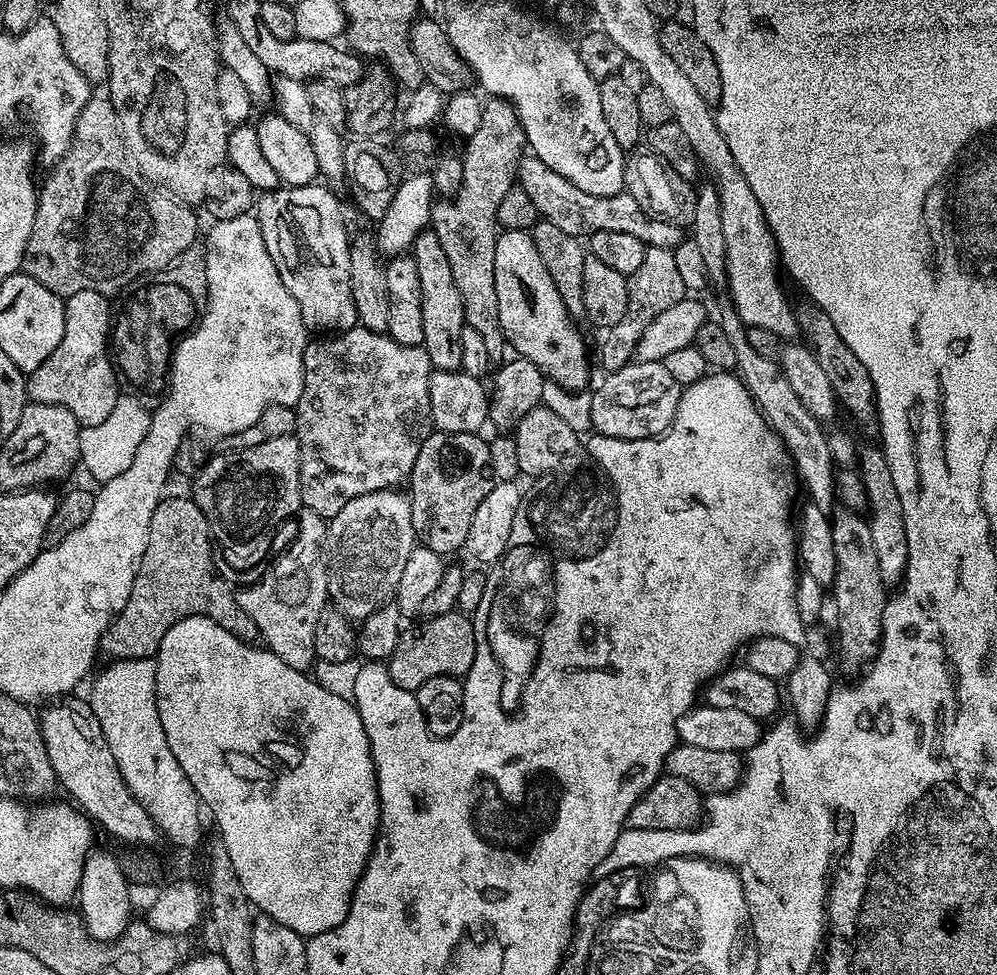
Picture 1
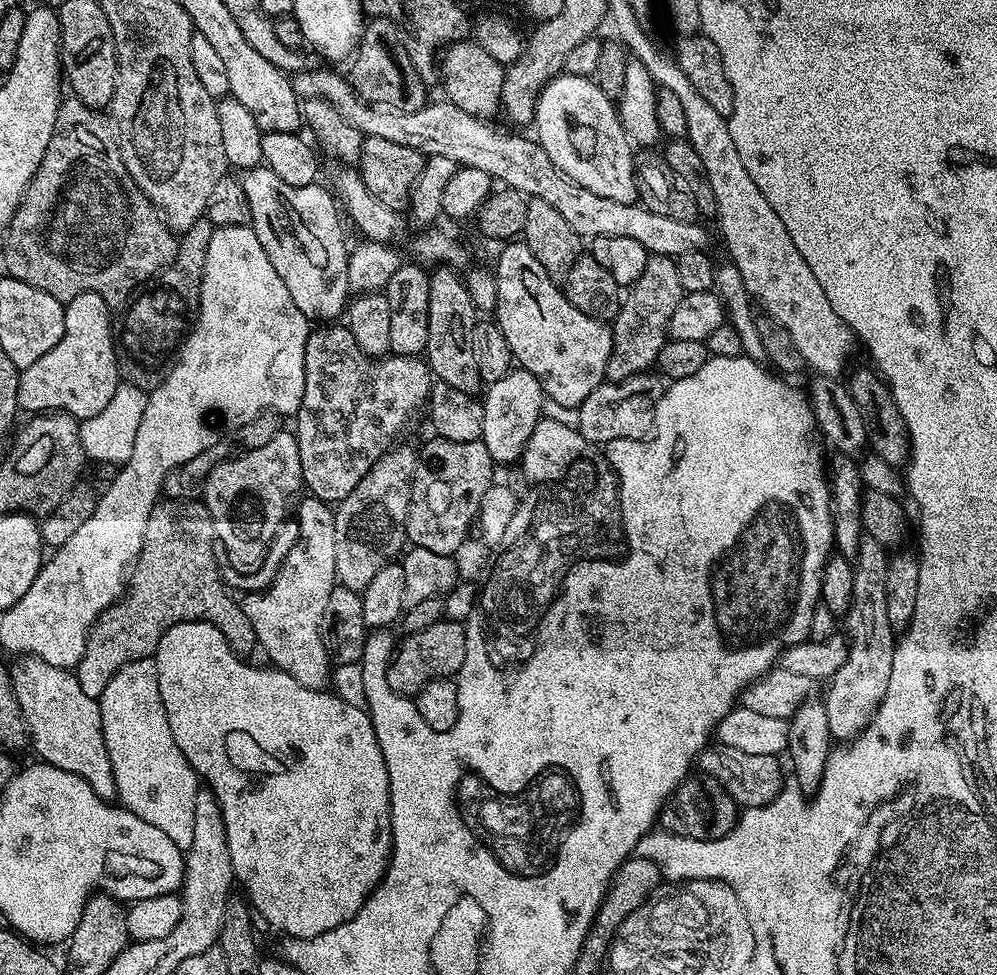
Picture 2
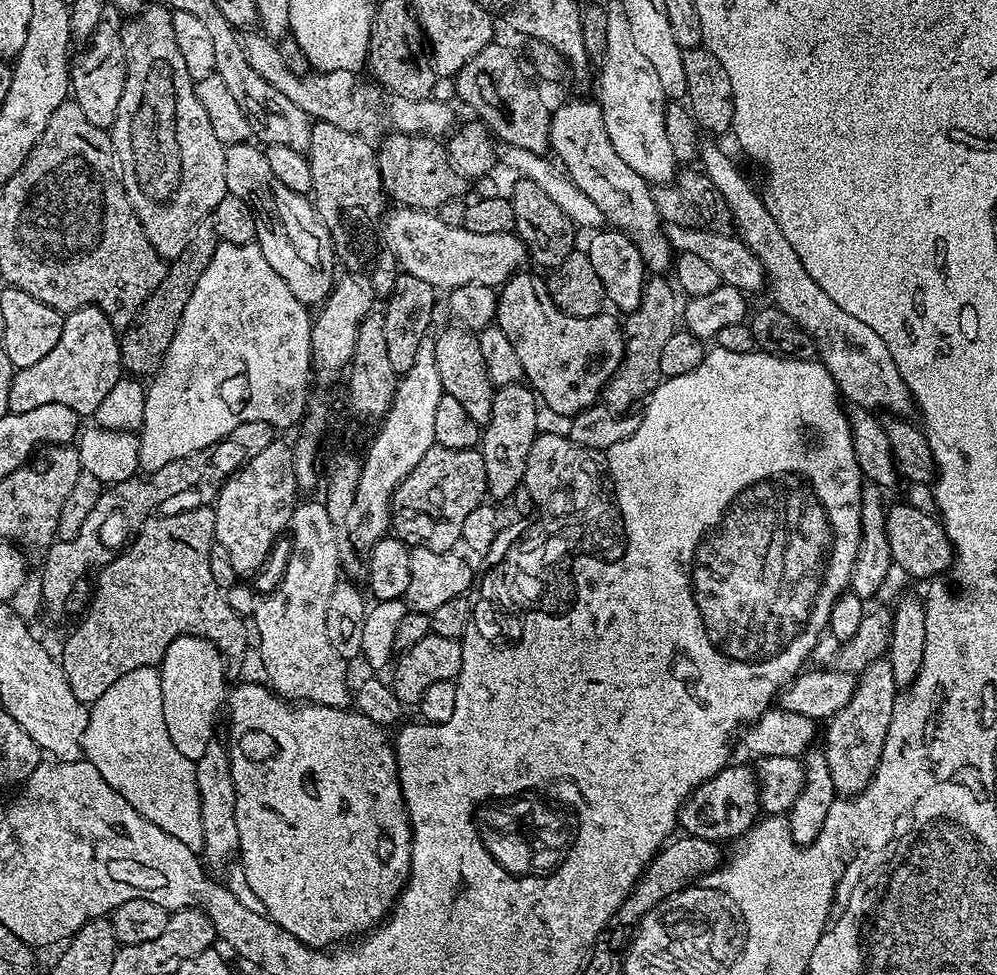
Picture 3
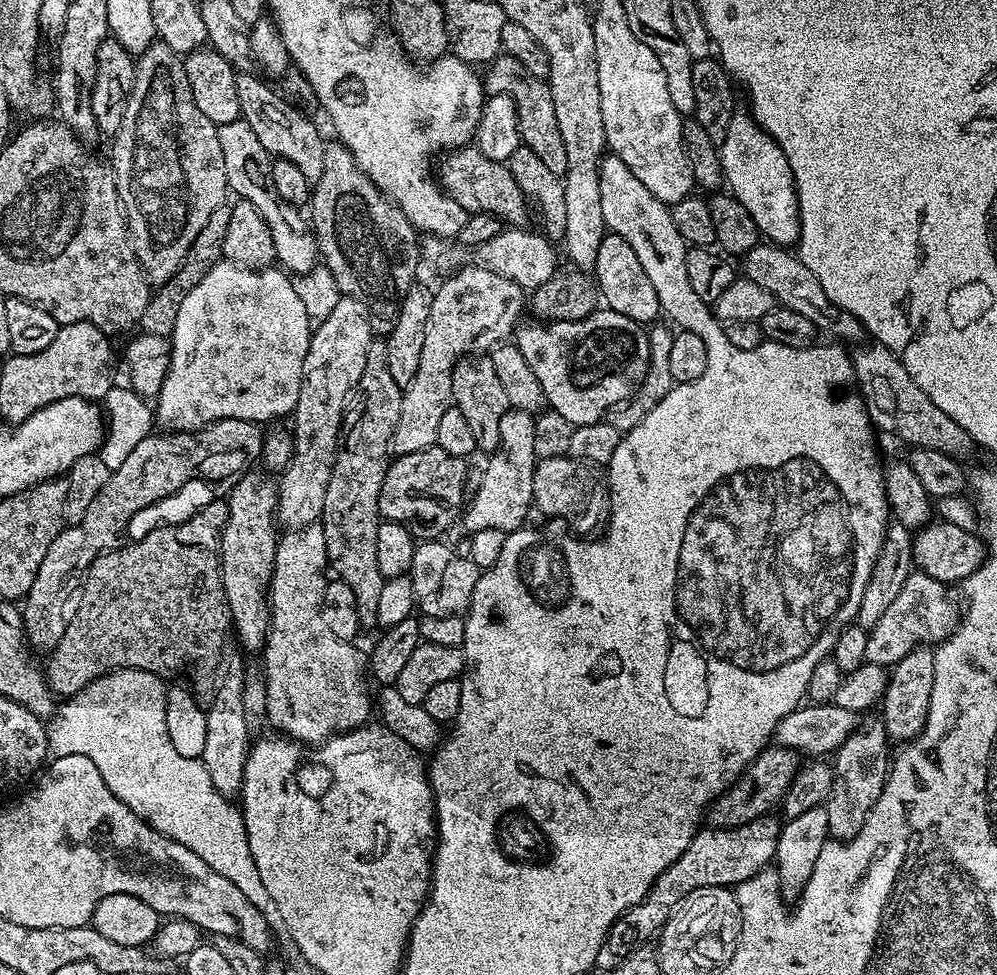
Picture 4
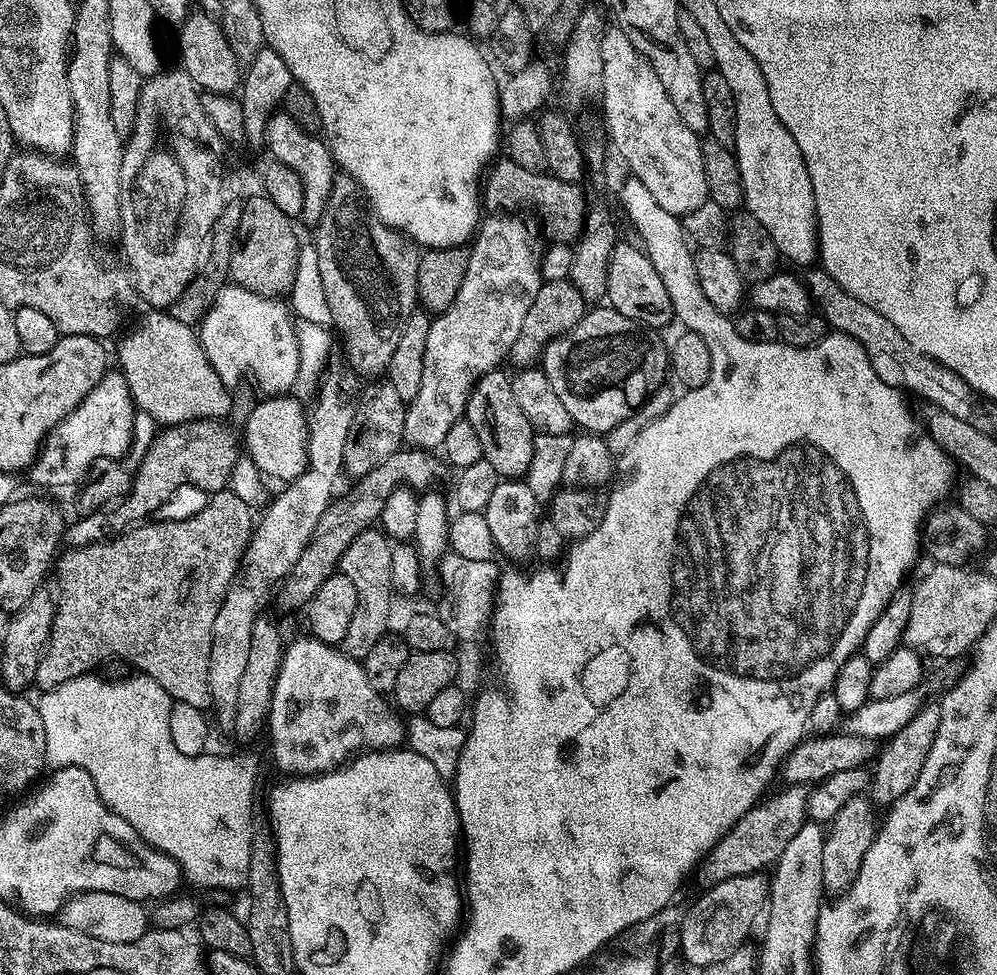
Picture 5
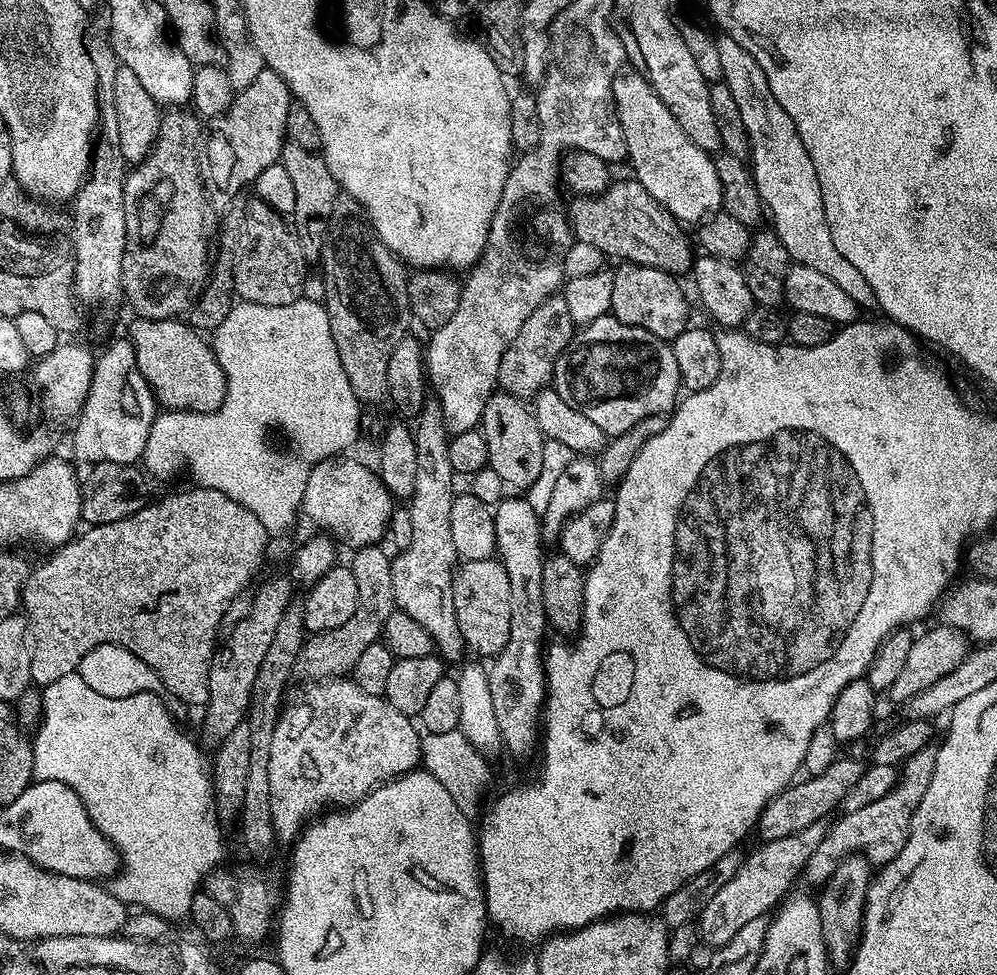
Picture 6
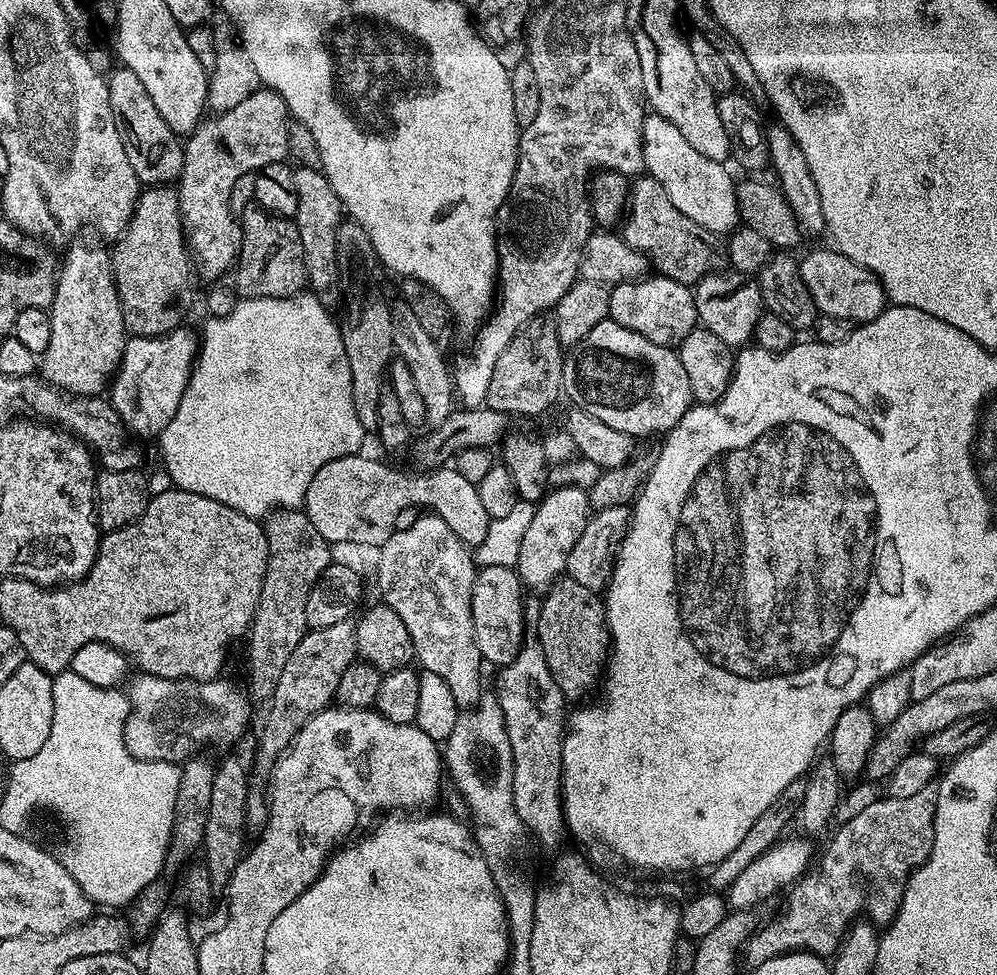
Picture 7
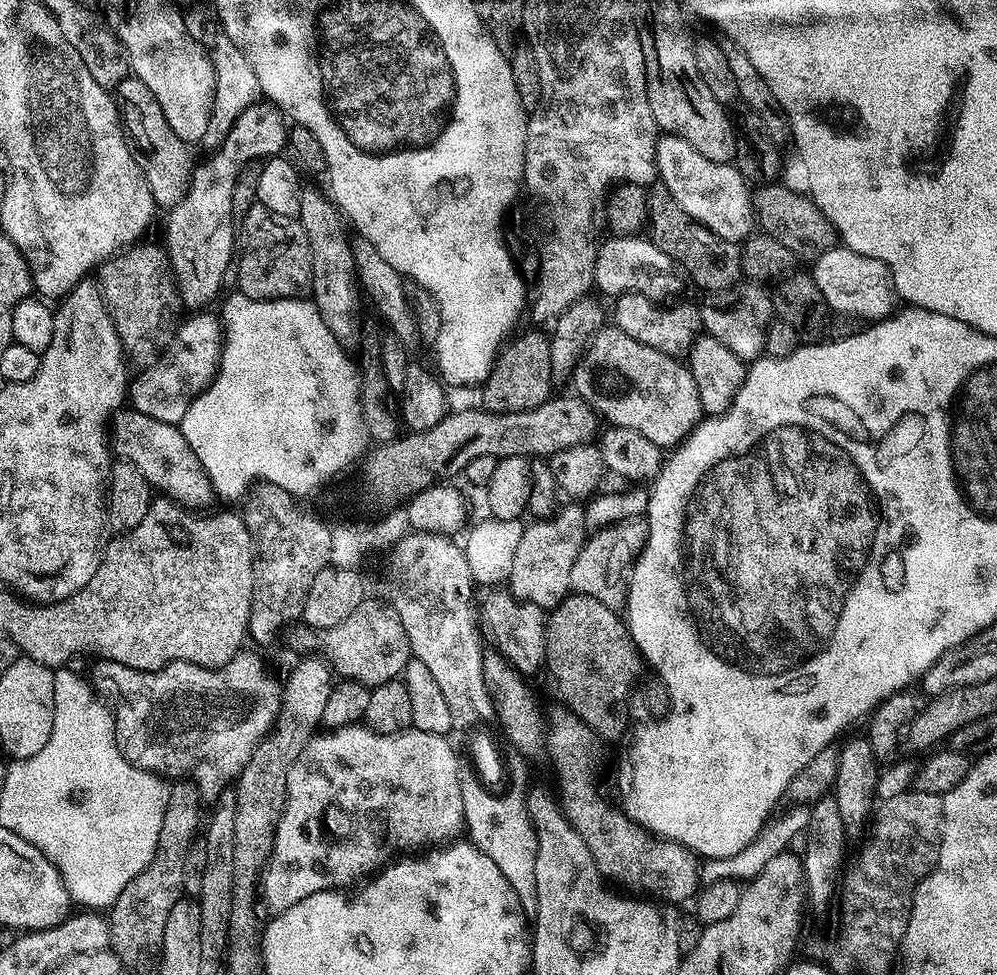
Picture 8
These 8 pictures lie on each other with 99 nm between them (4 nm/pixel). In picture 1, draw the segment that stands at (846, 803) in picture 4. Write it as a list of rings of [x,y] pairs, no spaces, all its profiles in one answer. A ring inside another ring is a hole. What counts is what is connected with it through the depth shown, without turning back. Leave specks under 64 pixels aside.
[[[836,510],[830,516],[834,534],[834,556],[836,558],[836,578],[830,592],[836,595],[836,624],[840,627],[840,652],[852,664],[867,665],[876,659],[884,630],[884,606],[886,585],[882,582],[882,570],[878,570],[878,558],[874,551],[874,538],[870,526],[861,513],[851,510]]]

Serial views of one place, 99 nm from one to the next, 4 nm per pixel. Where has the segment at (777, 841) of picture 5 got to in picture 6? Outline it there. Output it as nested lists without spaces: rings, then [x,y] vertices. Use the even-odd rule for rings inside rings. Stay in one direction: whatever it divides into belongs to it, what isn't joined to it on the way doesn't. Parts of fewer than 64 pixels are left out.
[[[841,755],[826,768],[825,772],[818,776],[809,775],[807,778],[788,785],[779,795],[775,796],[765,806],[762,814],[757,820],[756,832],[760,834],[761,841],[784,838],[804,828],[811,826],[814,822],[825,819],[827,812],[841,807],[842,801],[850,790],[854,790],[858,778],[862,778],[866,767],[865,761],[854,760],[848,756]]]

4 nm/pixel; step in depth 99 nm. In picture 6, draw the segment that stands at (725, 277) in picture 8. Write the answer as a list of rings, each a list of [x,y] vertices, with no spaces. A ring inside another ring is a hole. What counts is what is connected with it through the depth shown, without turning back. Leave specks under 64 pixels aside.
[[[635,178],[619,180],[609,184],[598,196],[576,194],[567,201],[573,237],[598,246],[605,257],[617,256],[620,262],[650,266],[673,274],[687,273],[694,263],[694,251],[681,222],[650,196],[642,182]]]

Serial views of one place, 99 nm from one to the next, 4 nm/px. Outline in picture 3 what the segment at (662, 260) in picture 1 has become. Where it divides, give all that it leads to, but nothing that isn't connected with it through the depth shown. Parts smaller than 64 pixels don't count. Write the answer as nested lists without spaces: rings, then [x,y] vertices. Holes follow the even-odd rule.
[[[656,274],[645,283],[644,298],[626,320],[626,341],[624,343],[624,361],[620,369],[608,380],[602,393],[602,400],[613,413],[628,414],[635,404],[643,405],[652,391],[659,386],[662,370],[662,350],[666,342],[681,331],[684,324],[685,297],[671,279]]]

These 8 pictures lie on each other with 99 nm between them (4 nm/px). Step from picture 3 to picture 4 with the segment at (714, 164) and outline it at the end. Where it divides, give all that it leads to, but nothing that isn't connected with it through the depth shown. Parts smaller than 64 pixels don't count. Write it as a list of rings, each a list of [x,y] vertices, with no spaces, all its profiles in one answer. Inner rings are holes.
[[[872,342],[869,348],[860,348],[851,353],[852,365],[856,371],[856,382],[864,404],[872,418],[872,423],[881,433],[893,432],[901,436],[908,446],[942,450],[946,454],[957,458],[964,458],[968,451],[974,448],[970,434],[950,418],[950,414],[942,414],[934,402],[918,386],[914,378],[906,370],[899,355],[885,344]]]

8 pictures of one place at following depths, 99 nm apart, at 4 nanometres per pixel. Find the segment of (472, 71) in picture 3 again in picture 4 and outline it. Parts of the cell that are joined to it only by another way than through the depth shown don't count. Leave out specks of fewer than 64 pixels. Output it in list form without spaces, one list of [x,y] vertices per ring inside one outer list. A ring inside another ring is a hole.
[[[501,54],[491,61],[487,69],[486,88],[489,93],[507,92],[514,98],[518,118],[520,119],[520,138],[523,147],[534,150],[542,162],[546,162],[549,170],[563,177],[566,166],[566,142],[562,142],[562,130],[558,130],[558,118],[554,115],[554,102],[552,101],[552,89],[539,76],[531,76],[518,62],[518,58]],[[492,68],[492,69],[491,69]]]

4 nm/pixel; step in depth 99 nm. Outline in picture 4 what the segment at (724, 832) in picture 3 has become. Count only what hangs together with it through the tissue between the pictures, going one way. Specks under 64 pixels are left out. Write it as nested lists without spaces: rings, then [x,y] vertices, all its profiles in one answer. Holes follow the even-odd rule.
[[[769,746],[752,759],[746,771],[725,790],[721,796],[712,801],[706,809],[706,820],[711,827],[728,828],[742,826],[744,823],[769,815],[772,807],[783,801],[790,790],[794,778],[802,767],[801,753],[792,748]]]

